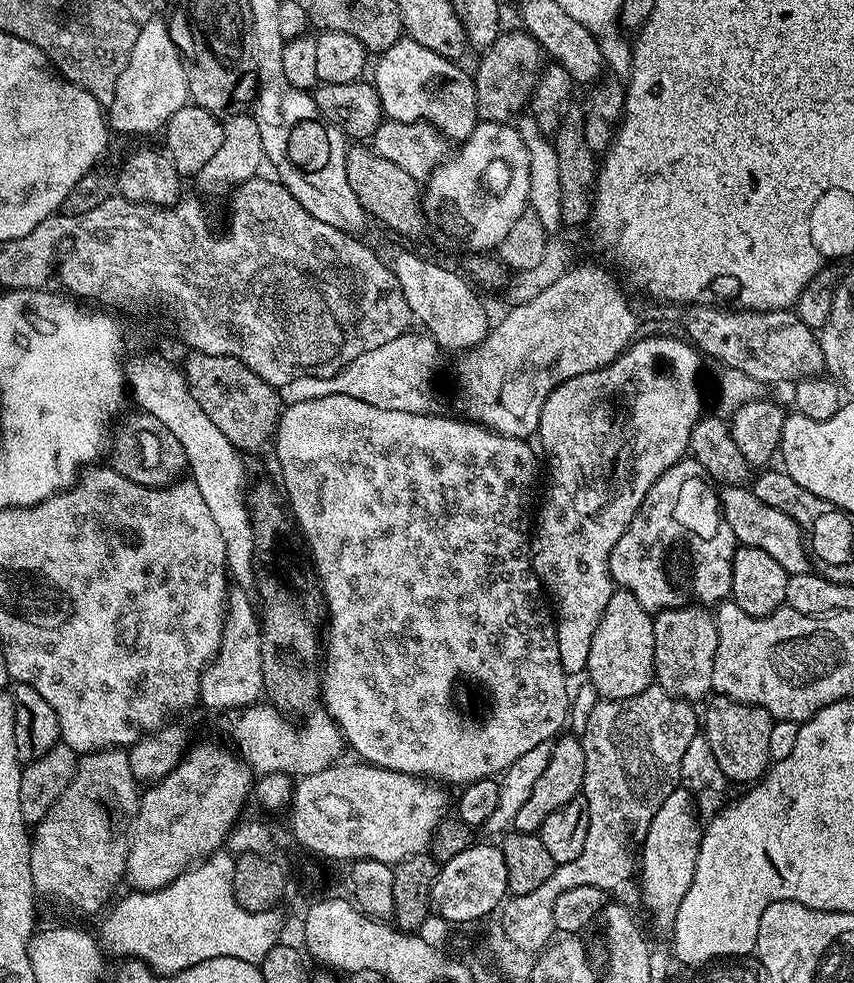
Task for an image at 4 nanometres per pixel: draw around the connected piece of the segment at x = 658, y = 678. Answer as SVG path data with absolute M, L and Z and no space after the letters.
M687 604L684 608L665 608L664 611L655 613L652 625L652 670L655 683L665 688L671 696L677 696L679 700L703 701L713 691L714 654L718 650L718 626L715 615L707 607Z

